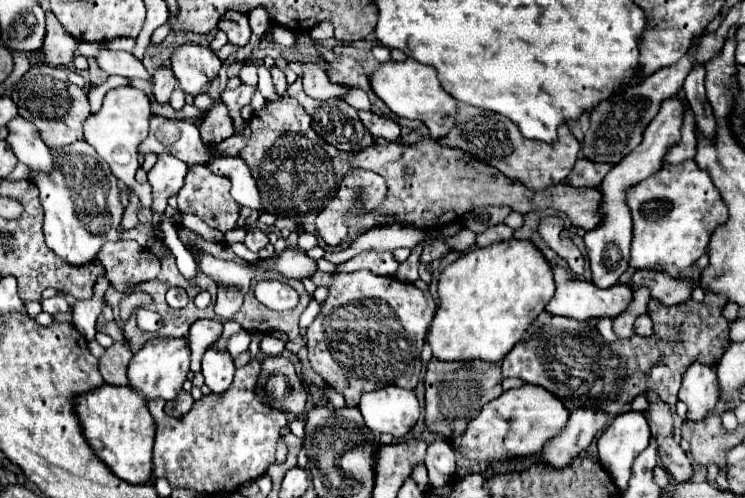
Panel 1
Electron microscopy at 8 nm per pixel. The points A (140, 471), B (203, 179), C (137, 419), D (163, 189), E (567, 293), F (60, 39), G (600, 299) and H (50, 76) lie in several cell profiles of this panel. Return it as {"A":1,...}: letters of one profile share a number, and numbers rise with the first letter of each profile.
{"A":1,"B":2,"C":1,"D":3,"E":4,"F":5,"G":4,"H":6}

